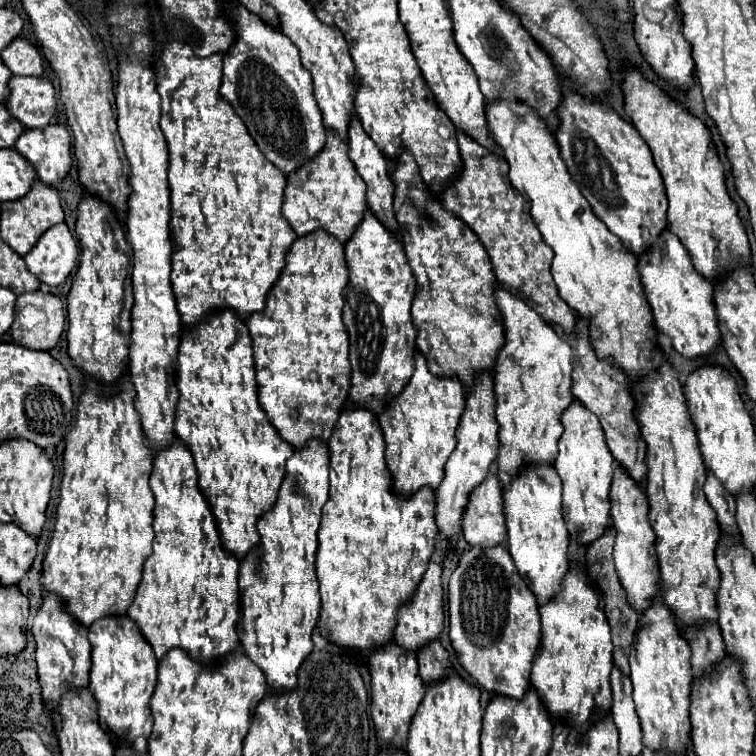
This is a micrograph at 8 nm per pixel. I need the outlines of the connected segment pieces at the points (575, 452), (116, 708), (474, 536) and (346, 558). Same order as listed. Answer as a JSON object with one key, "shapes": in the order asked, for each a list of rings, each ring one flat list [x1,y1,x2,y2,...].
{"shapes":[[[571,402,561,414,561,424,565,428,559,438,559,456,553,462,557,474,563,480,563,514,569,534,573,534,581,544,589,544,603,528,611,524,609,518,609,486,613,476,613,458,607,450,603,428,591,410,583,410,579,402]],[[127,614,95,620,89,626,89,642,93,660,89,688,99,702,101,724,119,736,127,736,127,740,135,740,137,736,147,738,153,726,149,698,157,682,157,658,151,644]],[[495,474,487,478,469,494,463,512,463,536,469,546,497,546,507,538,503,516,503,488]],[[345,404,335,430,329,438,329,500,323,506,323,518,319,526,319,550,317,550,317,578,321,584,321,622,319,630,323,638,337,646,355,650,371,650,383,646,393,638,397,622,397,608,403,604,427,570,429,558,435,550,435,536,439,532,435,522,435,488,421,488,413,496,397,494,393,490,393,476,385,460,385,440,379,420,373,412,355,404]]]}

